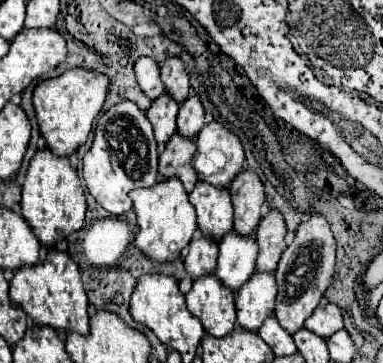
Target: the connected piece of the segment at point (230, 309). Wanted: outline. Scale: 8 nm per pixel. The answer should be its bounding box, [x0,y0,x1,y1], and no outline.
[185,274,235,338]

